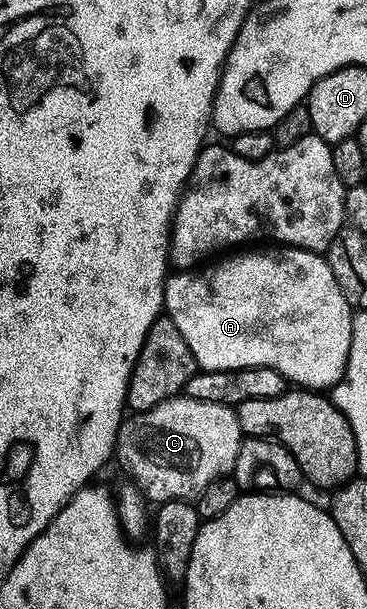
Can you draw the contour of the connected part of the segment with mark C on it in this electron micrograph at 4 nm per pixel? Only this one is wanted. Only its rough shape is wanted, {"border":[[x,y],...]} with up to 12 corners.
{"border":[[182,394],[122,419],[115,456],[146,501],[232,473],[230,405]]}

